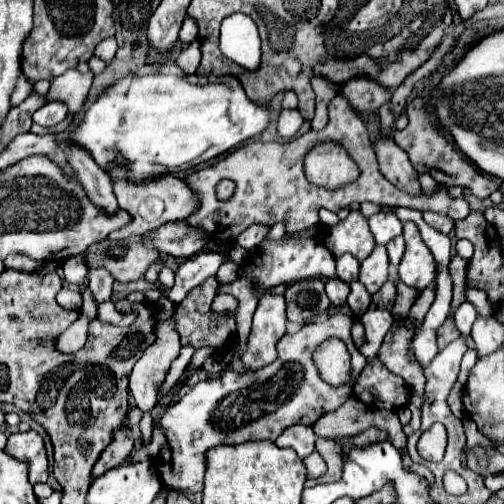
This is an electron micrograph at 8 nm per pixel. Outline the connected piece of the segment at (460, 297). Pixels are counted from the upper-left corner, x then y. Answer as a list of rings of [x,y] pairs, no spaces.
[[[452,257],[450,261],[450,275],[454,279],[454,297],[452,297],[452,311],[456,311],[456,305],[460,305],[464,299],[464,279],[466,279],[466,265],[468,261],[460,257]]]

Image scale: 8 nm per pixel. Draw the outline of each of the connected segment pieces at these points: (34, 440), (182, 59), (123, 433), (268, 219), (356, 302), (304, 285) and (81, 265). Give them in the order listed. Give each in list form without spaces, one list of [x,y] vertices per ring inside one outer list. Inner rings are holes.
[[[26,431],[26,433],[14,433],[8,437],[8,443],[4,451],[14,457],[16,461],[22,461],[28,465],[28,479],[30,483],[44,483],[48,479],[48,459],[46,459],[46,449],[44,441],[36,431]],[[32,463],[38,465],[40,471],[32,471]]]
[[[192,41],[186,49],[182,49],[182,53],[178,55],[176,63],[178,63],[180,69],[184,69],[188,75],[192,75],[192,73],[196,73],[200,59],[202,59],[200,45],[198,45],[198,41]]]
[[[122,427],[120,431],[114,433],[114,439],[116,439],[116,441],[112,441],[112,443],[108,445],[108,449],[104,449],[104,453],[100,455],[100,459],[96,461],[96,465],[94,465],[94,469],[92,469],[92,477],[100,477],[100,475],[106,473],[108,469],[122,465],[122,463],[130,457],[130,453],[132,453],[132,449],[134,449],[132,431],[130,431],[128,427]]]
[[[336,95],[330,105],[328,105],[328,125],[322,131],[308,131],[304,135],[278,143],[248,143],[242,145],[240,149],[232,151],[230,155],[226,155],[224,159],[218,161],[218,165],[208,165],[204,169],[194,171],[190,177],[186,177],[184,181],[188,183],[188,187],[194,191],[196,199],[198,199],[198,211],[192,213],[190,217],[186,217],[184,221],[192,227],[202,227],[202,231],[210,237],[210,239],[218,239],[224,245],[230,245],[236,241],[236,237],[248,229],[254,223],[272,227],[274,223],[284,223],[286,229],[292,231],[300,231],[306,227],[314,227],[318,223],[318,209],[326,207],[334,213],[338,213],[342,207],[348,207],[350,203],[378,203],[378,205],[392,205],[392,207],[410,207],[410,209],[438,209],[440,213],[448,213],[452,219],[464,219],[470,213],[468,201],[464,197],[452,197],[448,193],[448,187],[444,183],[440,183],[436,187],[434,193],[420,193],[420,195],[410,195],[404,193],[400,189],[396,189],[378,169],[378,161],[376,161],[376,153],[374,147],[370,143],[370,135],[360,119],[360,115],[350,107],[348,99],[342,95]],[[322,139],[334,139],[340,141],[350,155],[354,155],[356,163],[362,169],[362,175],[358,181],[354,181],[352,185],[344,185],[336,191],[326,191],[324,187],[312,185],[308,183],[304,171],[302,171],[302,163],[304,163],[304,153],[308,153],[308,149]],[[220,179],[232,179],[236,181],[236,193],[232,199],[228,199],[226,203],[216,199],[214,187]]]
[[[359,280],[350,282],[349,287],[350,294],[347,298],[347,304],[350,306],[353,315],[362,316],[369,309],[372,297]]]
[[[306,279],[288,285],[284,299],[288,321],[294,323],[304,323],[330,307],[322,279]]]
[[[82,253],[66,259],[62,264],[64,280],[70,284],[81,286],[88,274],[86,261],[87,257],[82,256]]]

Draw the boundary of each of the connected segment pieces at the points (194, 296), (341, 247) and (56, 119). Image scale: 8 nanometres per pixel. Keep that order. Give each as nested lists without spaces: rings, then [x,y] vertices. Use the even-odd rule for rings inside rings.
[[[208,277],[204,283],[200,283],[198,287],[194,287],[186,299],[182,303],[176,305],[176,311],[174,311],[174,317],[176,317],[176,329],[180,333],[180,339],[182,343],[190,343],[194,345],[196,349],[198,347],[204,347],[204,345],[212,345],[216,351],[222,351],[226,345],[230,345],[236,337],[236,321],[234,319],[228,319],[224,317],[222,321],[214,323],[210,321],[210,311],[212,311],[212,301],[216,297],[216,291],[218,291],[218,281],[216,277]]]
[[[350,211],[344,221],[324,233],[324,245],[336,259],[344,253],[352,253],[358,261],[364,261],[376,243],[366,217],[360,211]]]
[[[58,101],[46,103],[44,107],[40,107],[34,113],[34,123],[50,129],[50,127],[56,127],[58,123],[62,123],[66,119],[66,113],[68,113],[68,109],[64,103],[58,103]]]

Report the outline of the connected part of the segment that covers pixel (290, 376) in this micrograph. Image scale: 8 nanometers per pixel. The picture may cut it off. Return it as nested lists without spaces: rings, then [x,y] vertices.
[[[336,313],[326,319],[326,323],[306,323],[296,333],[286,333],[278,341],[278,359],[260,371],[246,371],[238,375],[236,391],[236,371],[224,371],[216,379],[200,381],[182,399],[170,405],[160,417],[160,425],[166,431],[166,443],[156,459],[162,483],[166,487],[176,487],[190,493],[200,493],[204,487],[206,473],[206,453],[210,447],[222,443],[244,443],[254,439],[276,441],[276,437],[290,425],[304,421],[310,413],[324,407],[324,395],[334,389],[326,385],[312,361],[314,347],[326,337],[340,337],[352,355],[352,373],[360,375],[368,359],[356,349],[350,337],[354,325],[352,315]]]

